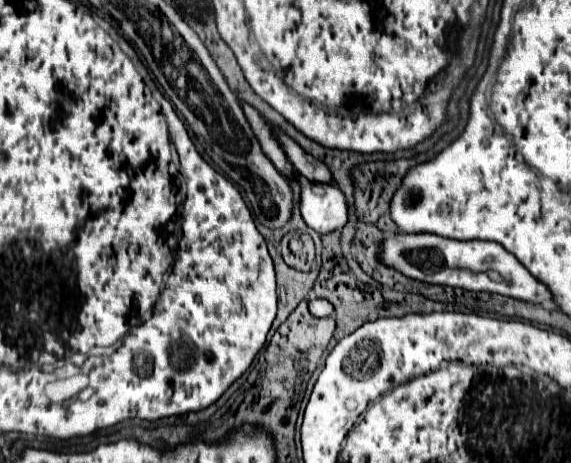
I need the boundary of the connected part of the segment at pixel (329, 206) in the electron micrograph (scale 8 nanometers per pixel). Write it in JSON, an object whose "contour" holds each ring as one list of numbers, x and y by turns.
{"contour":[[300,179,300,213,308,227,316,233,342,229,348,219,348,205,340,189]]}

